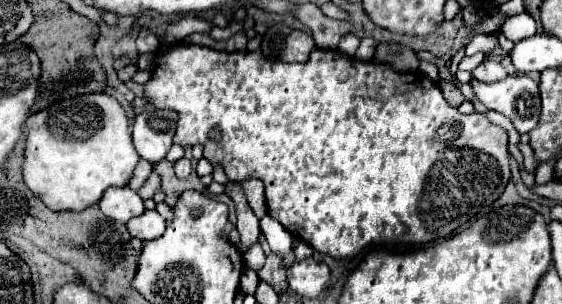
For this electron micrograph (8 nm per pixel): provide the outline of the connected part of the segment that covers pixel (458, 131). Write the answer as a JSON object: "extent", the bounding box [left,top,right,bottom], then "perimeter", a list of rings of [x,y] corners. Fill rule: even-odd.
{"extent":[144,43,510,259],"perimeter":[[[176,43],[170,51],[164,55],[158,55],[152,69],[152,79],[146,83],[144,93],[152,105],[158,109],[172,109],[178,113],[178,127],[174,135],[174,143],[178,145],[204,145],[204,157],[210,163],[222,163],[228,179],[232,181],[246,181],[246,179],[260,179],[266,187],[266,207],[268,215],[274,217],[290,235],[298,241],[304,241],[312,245],[316,251],[326,253],[336,259],[356,257],[366,247],[390,247],[390,245],[426,245],[436,239],[442,239],[446,235],[452,235],[466,225],[470,225],[476,215],[482,211],[482,207],[492,205],[502,191],[506,189],[510,181],[510,165],[508,165],[508,133],[490,123],[480,113],[462,115],[454,107],[450,107],[438,85],[430,81],[424,73],[396,73],[388,65],[378,63],[360,63],[354,57],[348,57],[340,53],[338,49],[326,51],[326,49],[314,49],[310,53],[310,59],[306,63],[282,63],[282,61],[266,61],[260,51],[240,51],[240,53],[226,53],[216,51],[210,47],[200,45],[186,45]],[[218,127],[222,131],[222,137],[218,141],[210,139],[210,131]]]}

